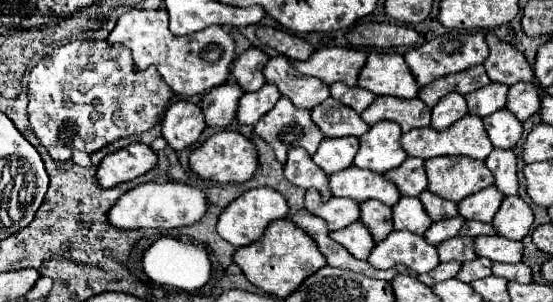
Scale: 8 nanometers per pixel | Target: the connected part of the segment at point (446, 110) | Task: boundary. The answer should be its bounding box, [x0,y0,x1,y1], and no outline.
[431,94,467,130]

